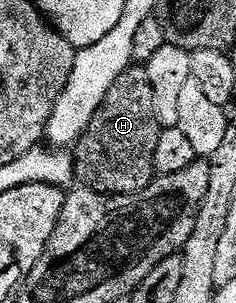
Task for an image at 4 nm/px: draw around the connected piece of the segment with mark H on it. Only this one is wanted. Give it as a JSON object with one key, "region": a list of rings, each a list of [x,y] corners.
{"region":[[[133,66],[125,70],[110,88],[110,94],[94,114],[90,126],[80,137],[74,148],[75,179],[91,192],[101,192],[104,196],[129,196],[146,190],[154,179],[154,146],[158,146],[161,134],[160,123],[156,121],[154,110],[154,86],[150,86],[147,67]]]}

